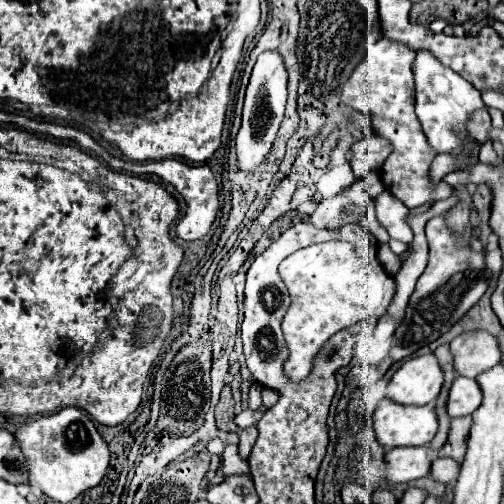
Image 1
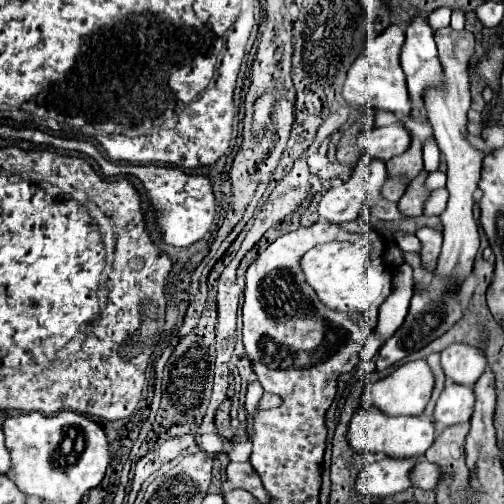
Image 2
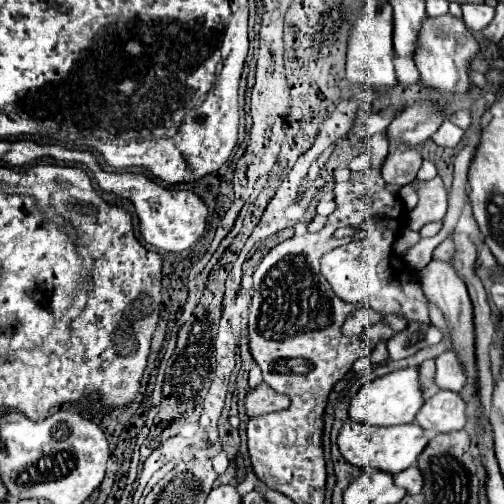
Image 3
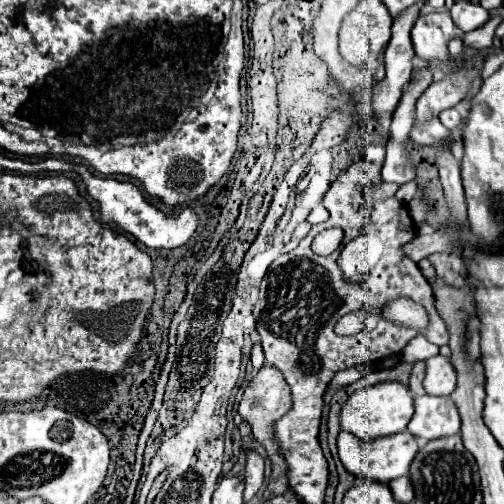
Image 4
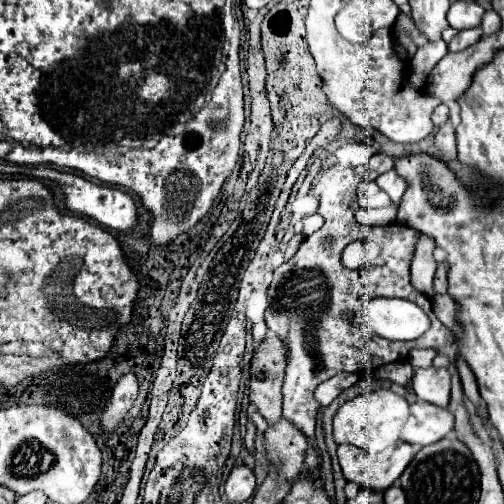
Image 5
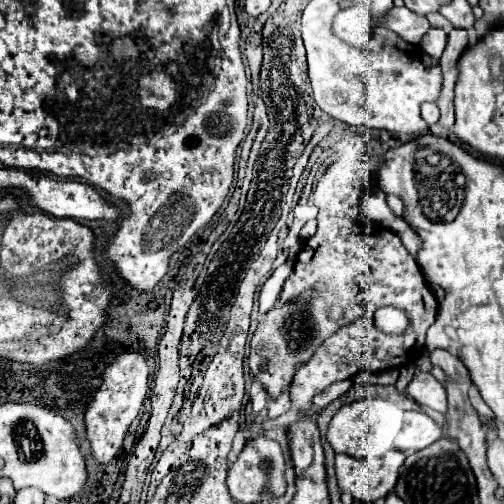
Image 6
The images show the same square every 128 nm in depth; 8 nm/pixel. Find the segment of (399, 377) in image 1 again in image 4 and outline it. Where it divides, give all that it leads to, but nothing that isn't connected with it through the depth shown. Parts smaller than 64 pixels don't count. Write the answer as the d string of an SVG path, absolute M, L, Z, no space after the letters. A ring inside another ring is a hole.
M388 380L388 382L374 384L374 386L354 392L342 406L340 426L342 426L342 430L352 432L362 440L376 440L380 436L388 436L388 434L406 430L406 426L412 418L412 412L414 412L414 398L410 396L410 388L400 382Z

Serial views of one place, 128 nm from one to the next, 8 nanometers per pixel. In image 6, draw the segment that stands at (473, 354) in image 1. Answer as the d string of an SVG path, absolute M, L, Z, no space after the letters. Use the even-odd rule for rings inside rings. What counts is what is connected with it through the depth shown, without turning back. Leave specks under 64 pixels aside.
M418 372L408 384L408 394L432 410L446 412L446 388L430 372Z

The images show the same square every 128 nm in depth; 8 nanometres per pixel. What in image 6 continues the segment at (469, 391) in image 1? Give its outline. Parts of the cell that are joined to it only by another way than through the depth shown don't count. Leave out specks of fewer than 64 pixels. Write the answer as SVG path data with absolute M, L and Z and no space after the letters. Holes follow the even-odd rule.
M410 410L404 416L404 428L398 434L394 446L406 454L414 454L444 436L444 428L440 428L428 414Z

